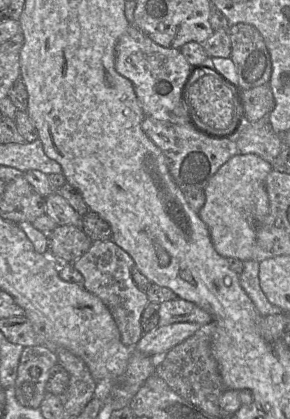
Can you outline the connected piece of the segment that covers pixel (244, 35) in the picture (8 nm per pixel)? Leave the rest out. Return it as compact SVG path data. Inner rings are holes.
M238 23L228 29L231 59L235 64L238 86L250 89L270 81L272 62L260 32L252 25Z

